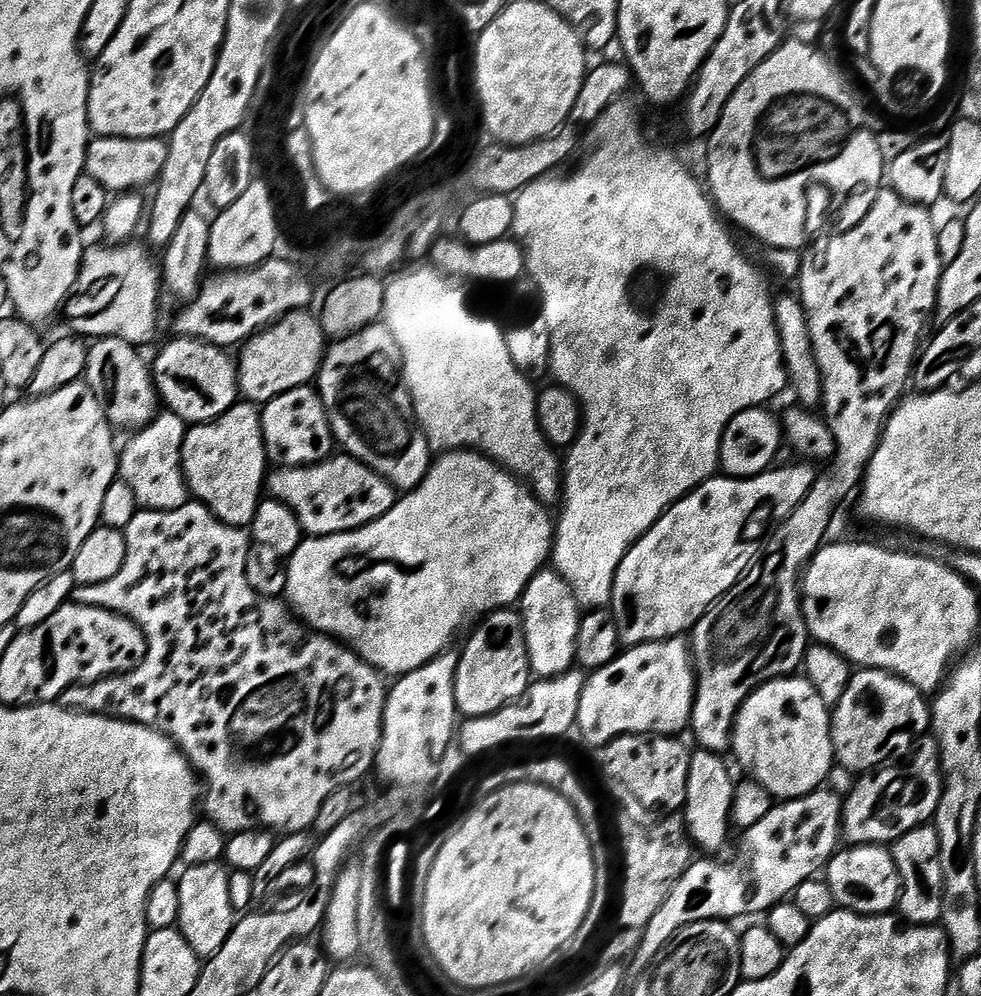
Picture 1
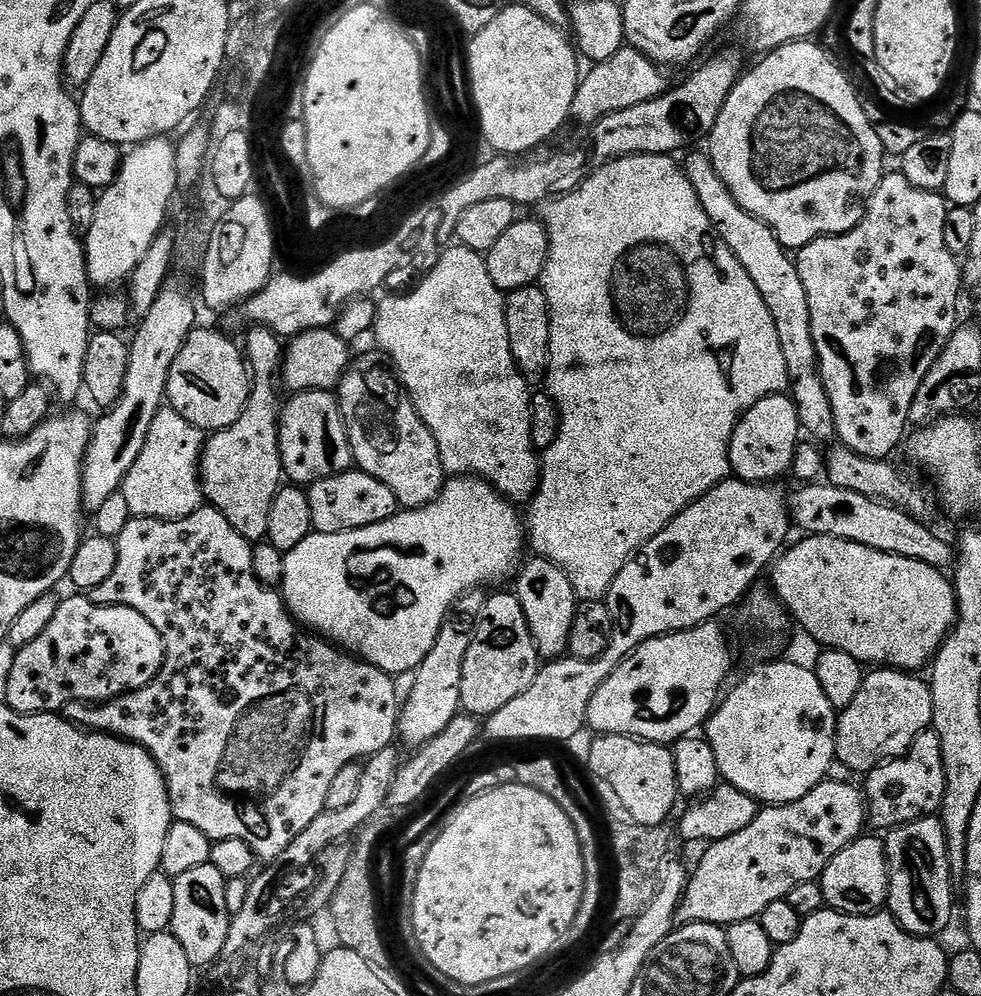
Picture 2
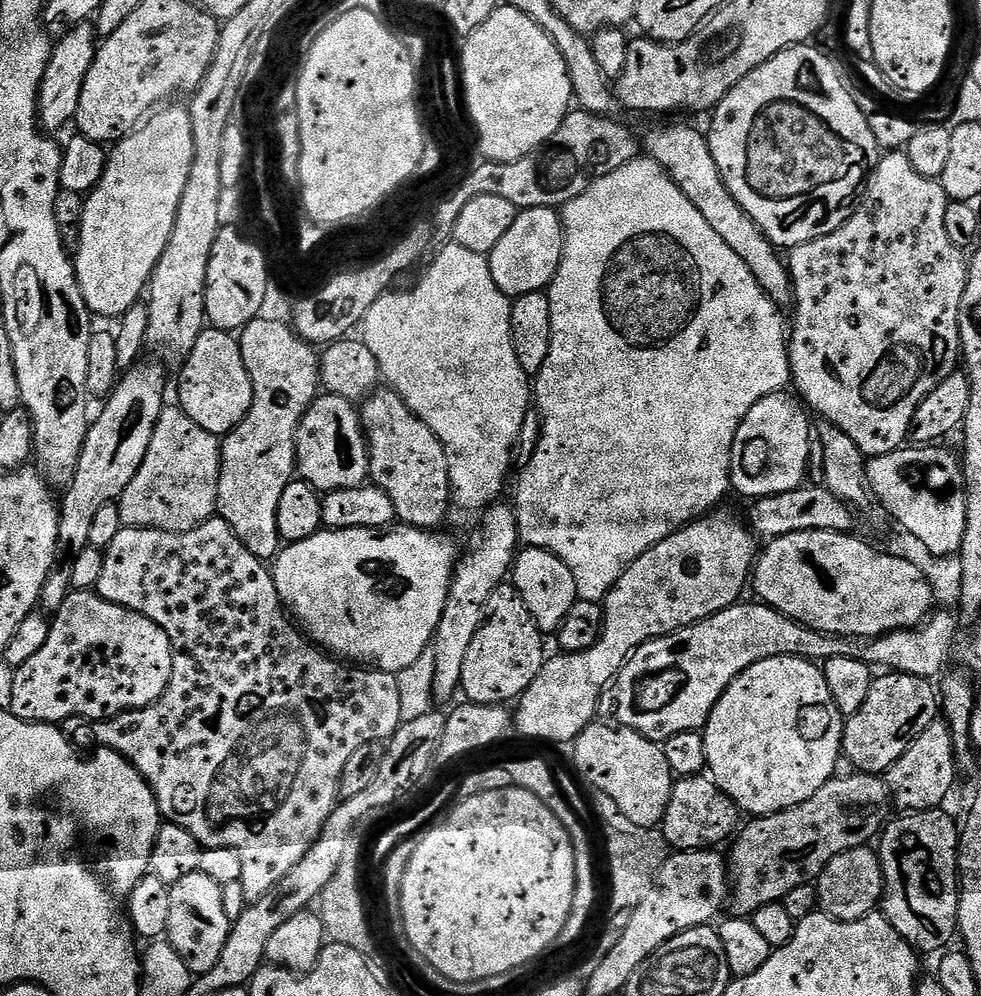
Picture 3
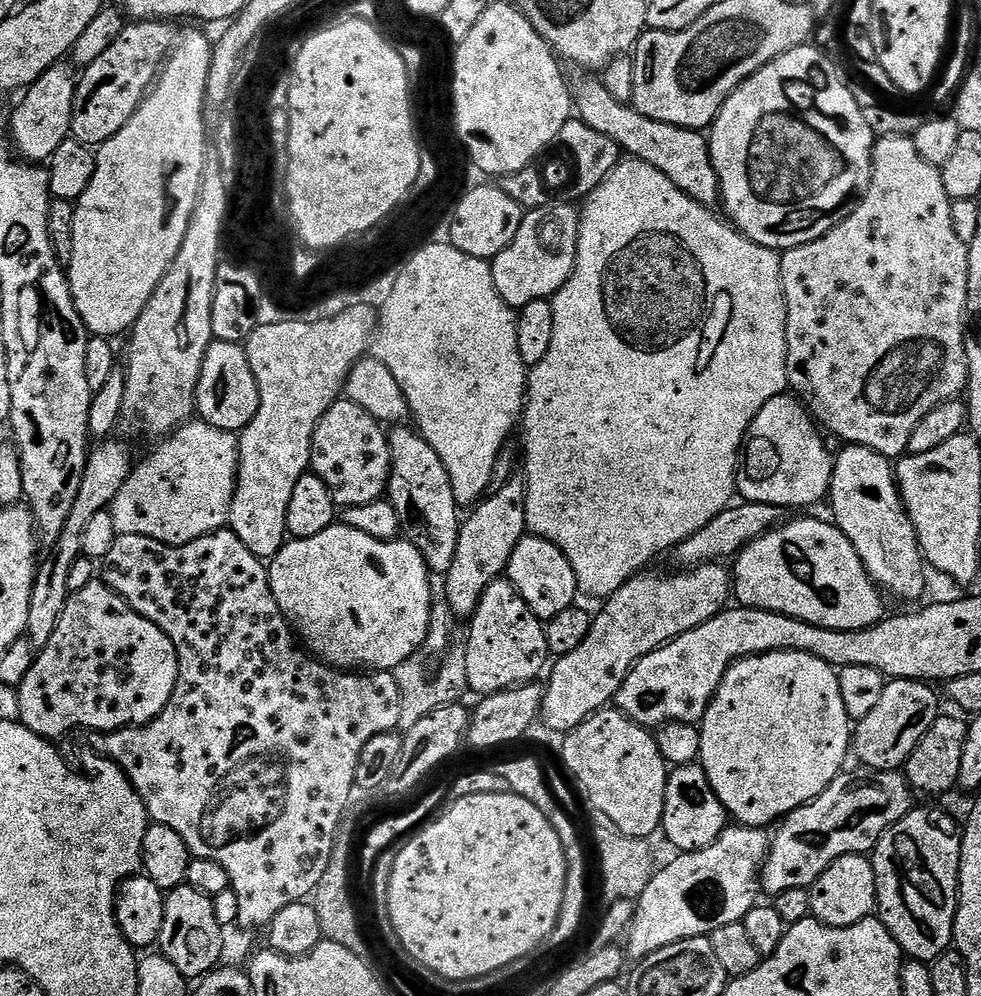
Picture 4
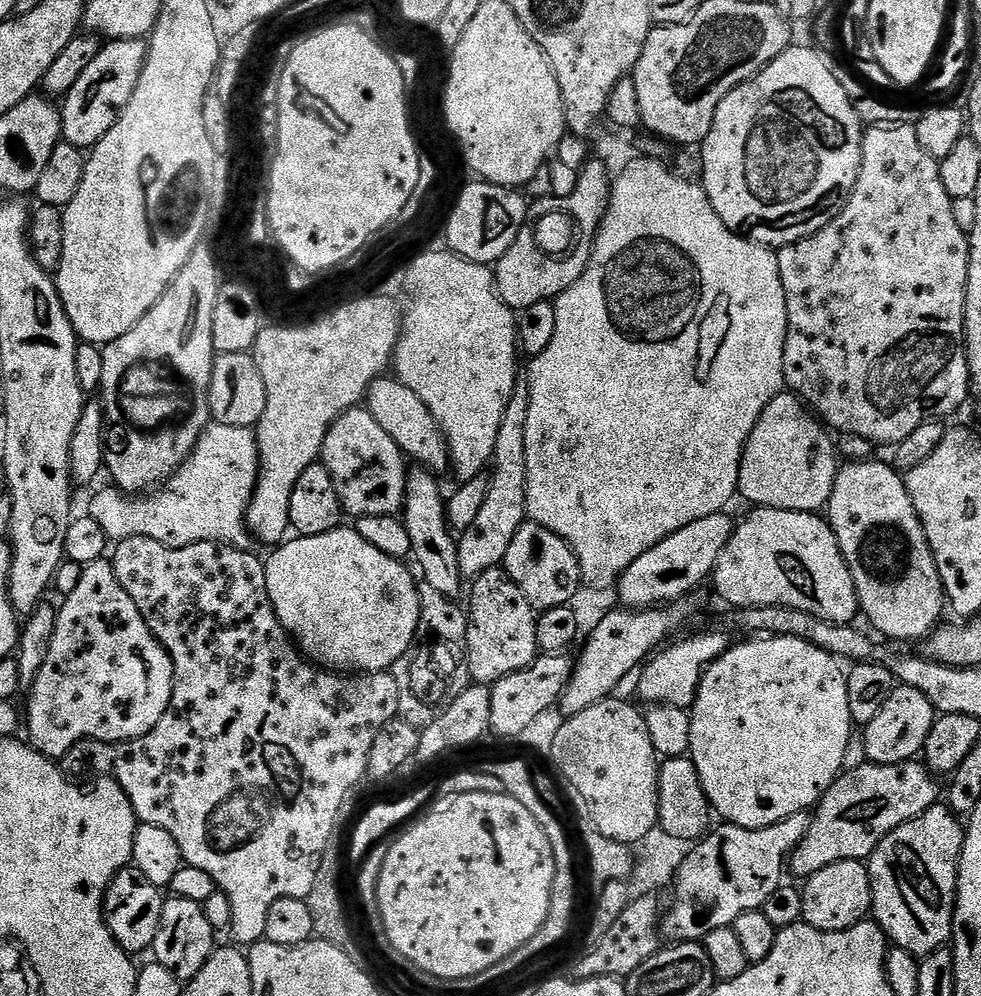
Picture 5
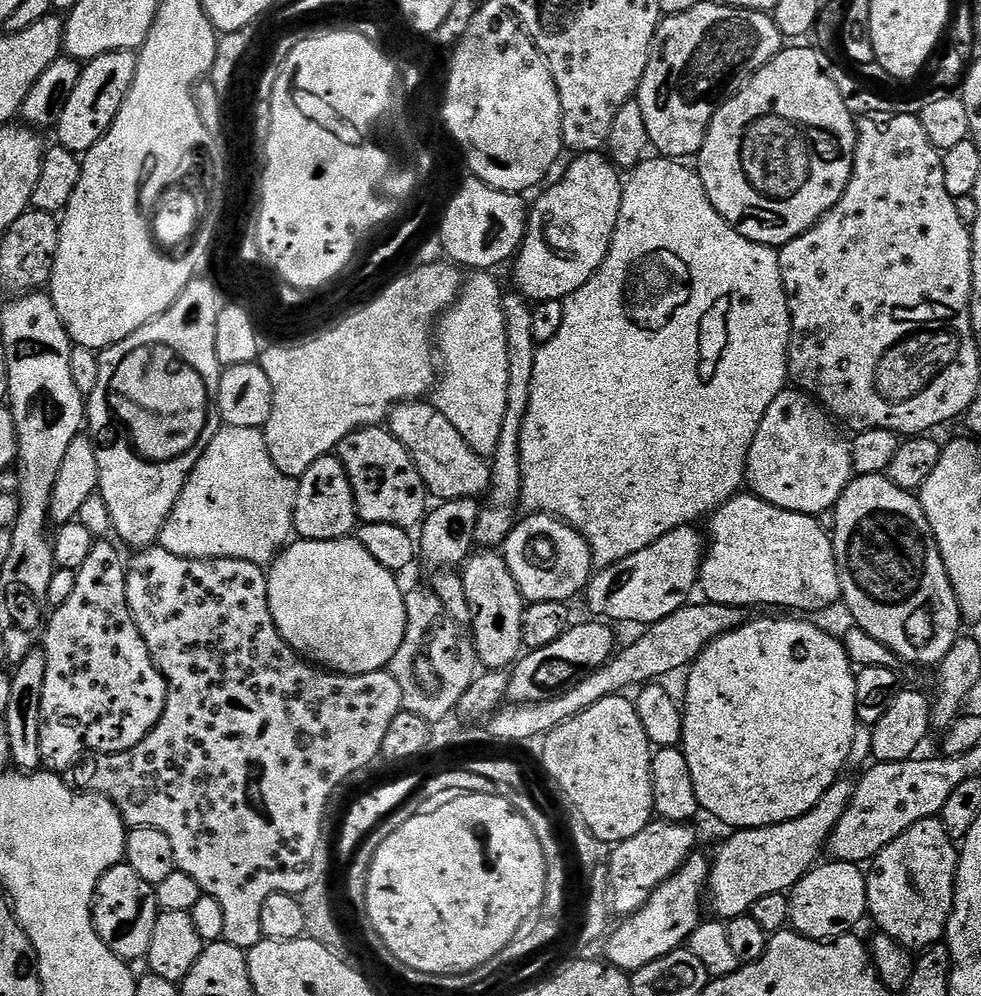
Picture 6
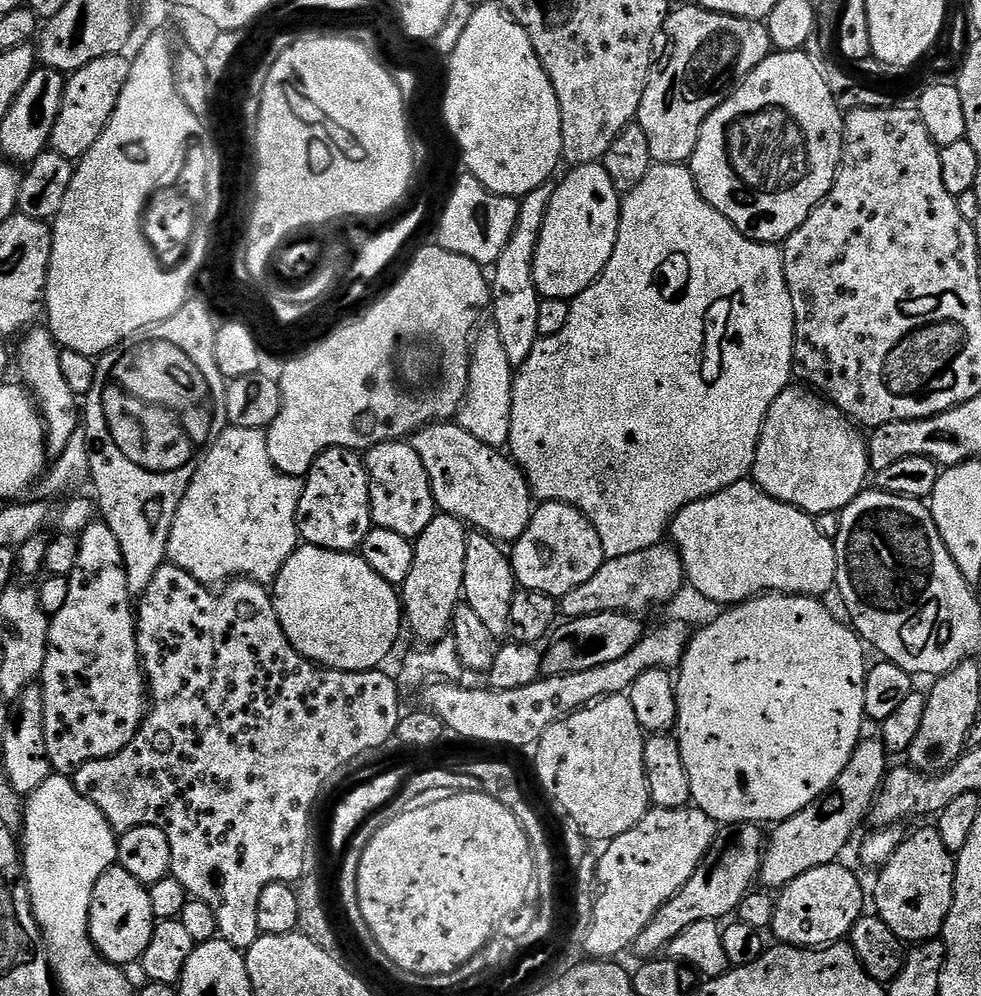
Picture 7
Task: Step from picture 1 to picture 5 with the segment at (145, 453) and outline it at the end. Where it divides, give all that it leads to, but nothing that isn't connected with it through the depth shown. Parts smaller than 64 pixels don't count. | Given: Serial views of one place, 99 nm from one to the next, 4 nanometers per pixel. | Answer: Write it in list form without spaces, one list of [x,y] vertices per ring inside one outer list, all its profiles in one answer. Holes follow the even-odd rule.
[[[212,422],[198,438],[184,465],[151,494],[127,496],[119,488],[107,486],[95,494],[86,512],[112,542],[145,536],[171,548],[218,542],[247,549],[248,507],[259,476],[260,455],[255,431]]]

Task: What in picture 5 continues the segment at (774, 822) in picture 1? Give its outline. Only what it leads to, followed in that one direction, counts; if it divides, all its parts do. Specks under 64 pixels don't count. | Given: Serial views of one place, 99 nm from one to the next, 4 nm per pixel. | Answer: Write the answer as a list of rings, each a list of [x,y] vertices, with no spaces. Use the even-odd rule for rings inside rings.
[[[916,760],[904,764],[863,763],[837,776],[816,805],[802,842],[792,851],[791,875],[793,872],[799,878],[807,878],[834,862],[867,861],[886,834],[918,818],[918,814],[930,810],[941,799],[941,785],[940,788],[936,785],[937,777],[923,763]]]

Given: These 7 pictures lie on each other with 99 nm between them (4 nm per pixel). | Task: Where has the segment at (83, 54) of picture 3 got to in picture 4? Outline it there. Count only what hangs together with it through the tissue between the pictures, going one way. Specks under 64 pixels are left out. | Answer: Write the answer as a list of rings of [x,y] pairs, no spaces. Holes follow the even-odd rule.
[[[61,62],[50,66],[50,70],[46,70],[46,74],[38,77],[19,97],[20,105],[12,112],[10,143],[21,161],[47,162],[54,150],[71,137],[77,83],[77,69],[71,63]]]

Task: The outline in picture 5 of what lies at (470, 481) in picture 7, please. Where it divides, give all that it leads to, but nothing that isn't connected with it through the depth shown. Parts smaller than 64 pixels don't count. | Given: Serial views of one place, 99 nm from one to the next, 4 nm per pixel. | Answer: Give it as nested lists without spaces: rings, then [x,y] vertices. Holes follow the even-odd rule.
[[[385,374],[368,387],[366,407],[374,422],[378,422],[378,426],[382,426],[382,430],[386,430],[390,438],[394,438],[394,442],[409,461],[416,460],[412,462],[433,474],[449,471],[448,444],[442,430],[438,422],[434,422],[434,414],[426,410],[426,402],[422,402],[422,398],[418,398],[418,394],[410,390],[410,386]]]

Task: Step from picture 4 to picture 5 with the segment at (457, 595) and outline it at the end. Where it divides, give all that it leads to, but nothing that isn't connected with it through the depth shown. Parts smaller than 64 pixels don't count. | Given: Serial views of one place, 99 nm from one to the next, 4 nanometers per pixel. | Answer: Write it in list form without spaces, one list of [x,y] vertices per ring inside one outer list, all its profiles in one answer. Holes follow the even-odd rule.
[[[520,378],[517,379],[514,386],[514,394],[510,394],[510,402],[506,402],[506,414],[502,414],[502,426],[498,429],[498,442],[494,442],[486,502],[483,503],[482,510],[479,511],[474,522],[459,537],[456,546],[461,577],[475,578],[486,570],[501,567],[506,558],[506,550],[510,550],[510,542],[514,542],[514,534],[518,534],[520,527],[526,523],[528,514],[526,506],[526,421],[529,419],[530,390],[527,379]]]

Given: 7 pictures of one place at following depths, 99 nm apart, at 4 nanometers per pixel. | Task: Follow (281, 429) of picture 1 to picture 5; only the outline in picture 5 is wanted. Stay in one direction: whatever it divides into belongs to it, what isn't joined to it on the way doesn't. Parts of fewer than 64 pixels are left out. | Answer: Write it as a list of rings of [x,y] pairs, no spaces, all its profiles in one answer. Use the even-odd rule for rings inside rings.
[[[367,407],[347,408],[330,425],[319,463],[334,478],[334,490],[338,490],[341,509],[347,515],[348,512],[352,518],[401,515],[410,468],[394,438],[374,422]]]

